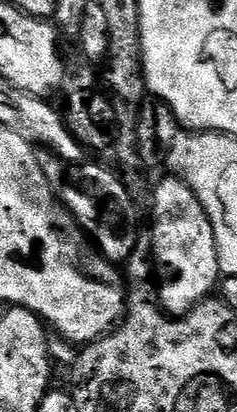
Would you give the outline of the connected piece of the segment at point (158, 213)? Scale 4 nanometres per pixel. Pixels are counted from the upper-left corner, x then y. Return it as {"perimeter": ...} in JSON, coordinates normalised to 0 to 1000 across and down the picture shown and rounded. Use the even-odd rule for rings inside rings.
{"perimeter":[[[700,422],[700,430],[671,442],[667,449],[646,449],[641,456],[641,485],[650,476],[650,583],[641,580],[641,619],[658,633],[658,670],[675,682],[667,692],[667,721],[684,728],[684,743],[717,760],[722,767],[747,772],[755,767],[785,767],[831,738],[852,735],[890,716],[886,709],[924,697],[928,663],[920,658],[920,600],[911,597],[911,578],[903,575],[903,561],[895,558],[895,539],[878,529],[878,519],[861,510],[861,500],[844,490],[844,481],[827,481],[827,471],[797,456],[797,451],[768,439],[755,427],[730,422]]]}

